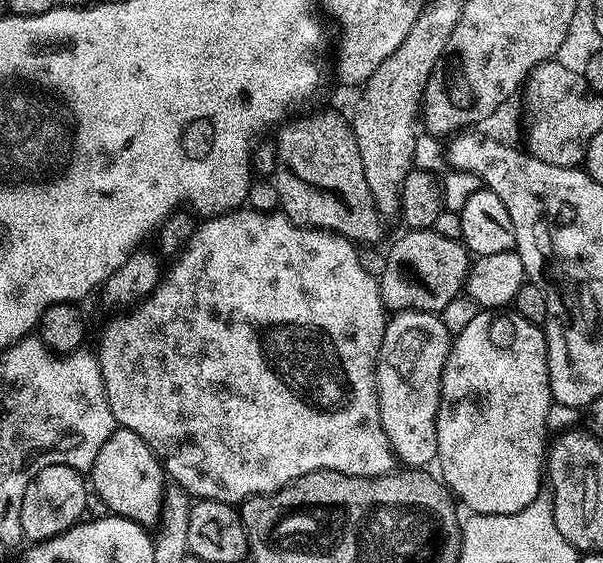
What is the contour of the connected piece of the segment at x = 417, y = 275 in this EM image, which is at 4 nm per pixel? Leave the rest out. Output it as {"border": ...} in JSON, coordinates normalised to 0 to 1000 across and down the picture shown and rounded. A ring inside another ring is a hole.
{"border":[[[680,409],[650,437],[635,483],[629,487],[629,517],[637,544],[660,554],[695,551],[733,556],[745,533],[769,517],[779,480],[781,451],[756,423],[731,419],[713,409]]]}

